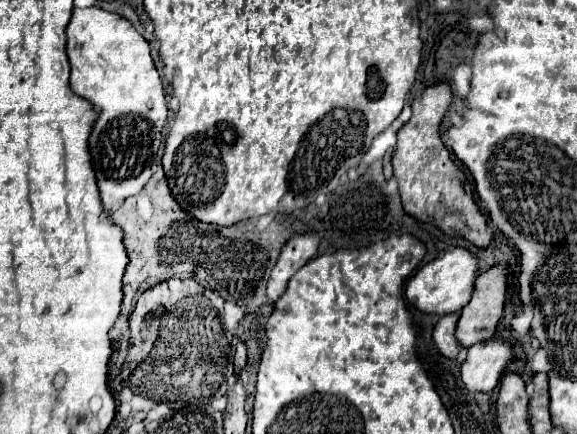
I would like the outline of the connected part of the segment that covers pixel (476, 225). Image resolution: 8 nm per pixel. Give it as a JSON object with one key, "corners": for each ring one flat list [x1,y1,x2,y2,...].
{"corners":[[442,80,424,88,412,102,410,120,398,130,398,144,392,156,394,176,406,212,422,222,438,226,446,236,464,236,478,248,488,248,492,230,486,224,486,216,478,208,472,192,472,184,464,170,450,158,448,148,440,138,440,126,452,104,450,82]]}

